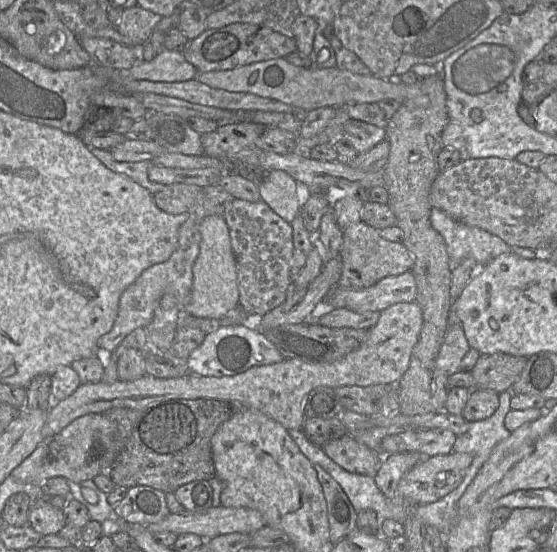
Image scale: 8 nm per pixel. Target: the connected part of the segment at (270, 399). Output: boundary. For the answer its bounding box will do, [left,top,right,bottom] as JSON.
[42,301,423,439]

